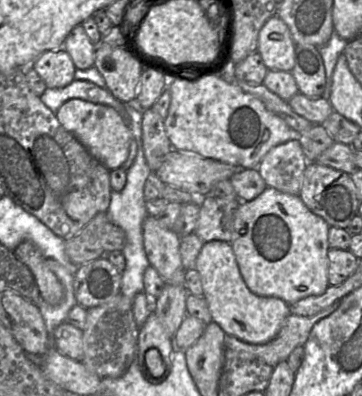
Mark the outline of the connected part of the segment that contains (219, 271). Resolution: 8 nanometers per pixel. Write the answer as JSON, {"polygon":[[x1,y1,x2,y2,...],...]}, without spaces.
{"polygon":[[212,240,204,243,195,263,212,315,226,335,250,344,266,344,279,333,284,320,291,314,290,305,277,297,258,296,247,287,231,243]]}

